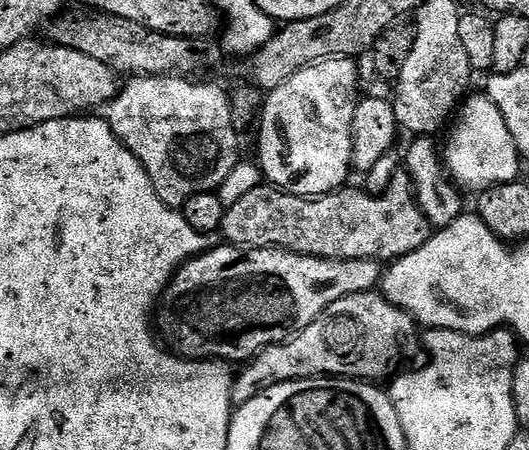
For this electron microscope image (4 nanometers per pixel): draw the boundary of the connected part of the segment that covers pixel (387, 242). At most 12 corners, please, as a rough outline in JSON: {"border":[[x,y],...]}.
{"border":[[403,168],[380,194],[270,184],[227,206],[248,250],[390,264],[433,227]]}

